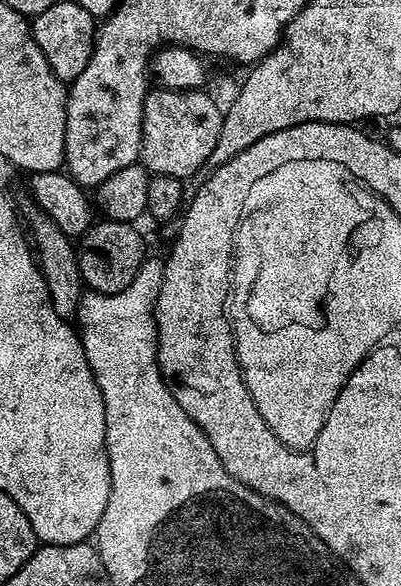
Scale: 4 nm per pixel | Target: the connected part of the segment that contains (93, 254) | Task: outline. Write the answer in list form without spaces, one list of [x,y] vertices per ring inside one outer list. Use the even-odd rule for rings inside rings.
[[[97,220],[76,243],[77,263],[82,283],[95,294],[118,294],[135,280],[139,268],[145,262],[147,251],[136,225],[128,222]]]

